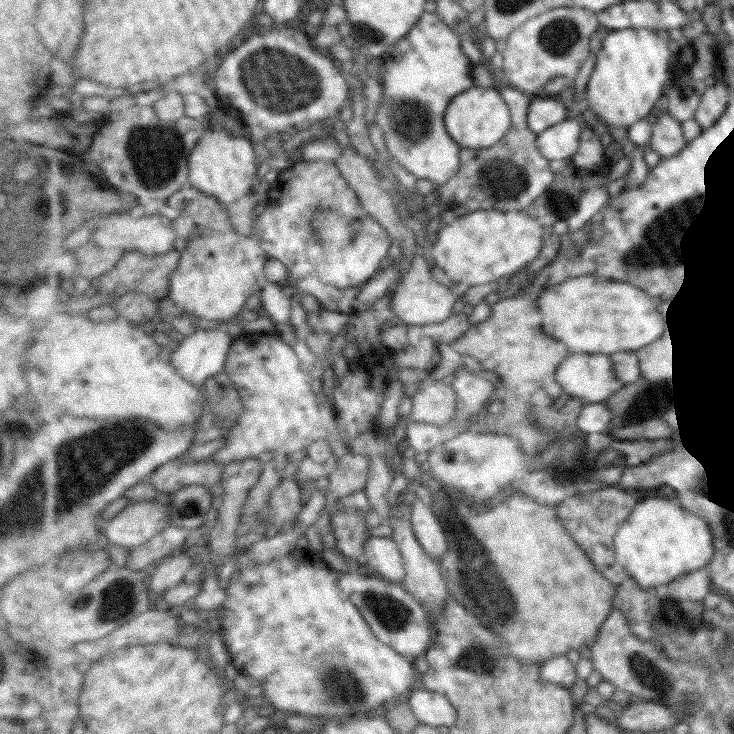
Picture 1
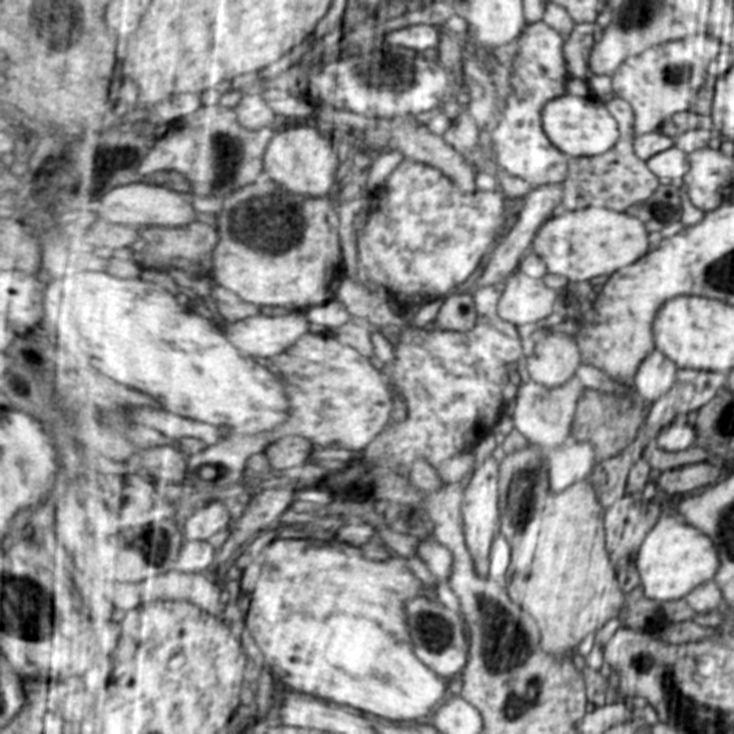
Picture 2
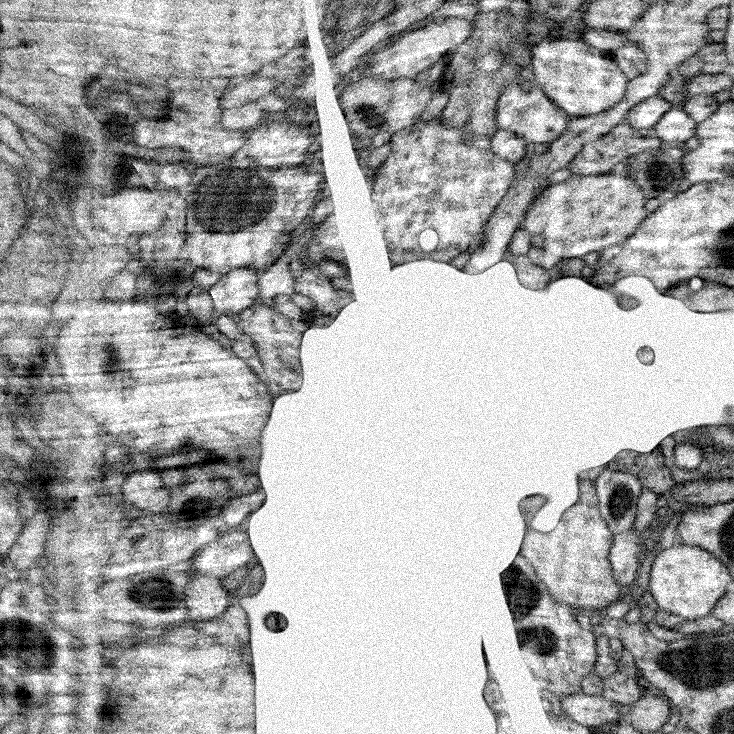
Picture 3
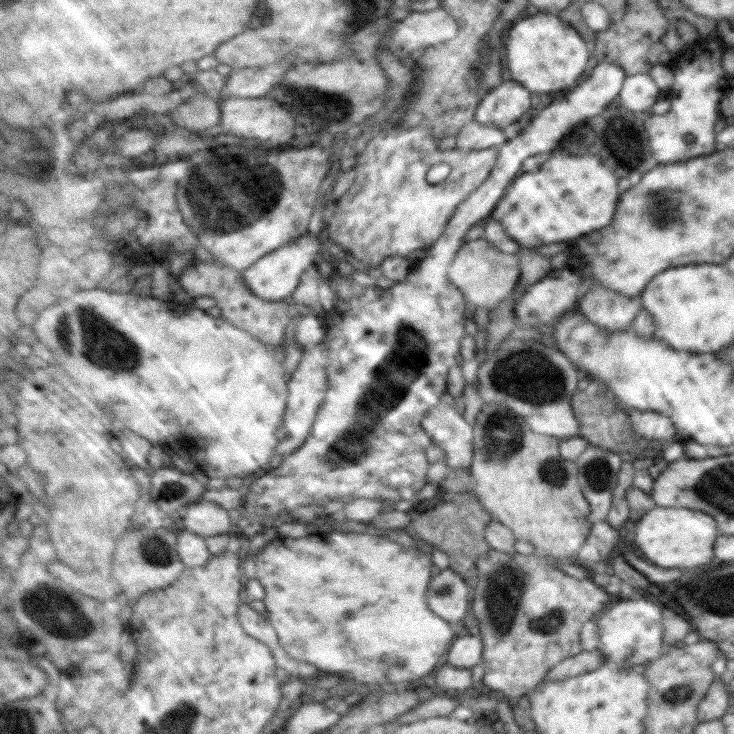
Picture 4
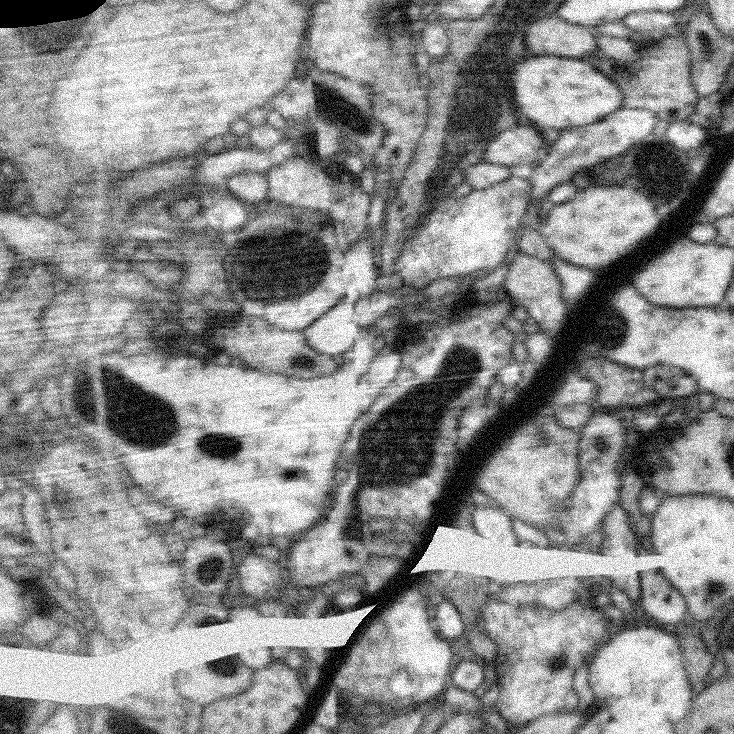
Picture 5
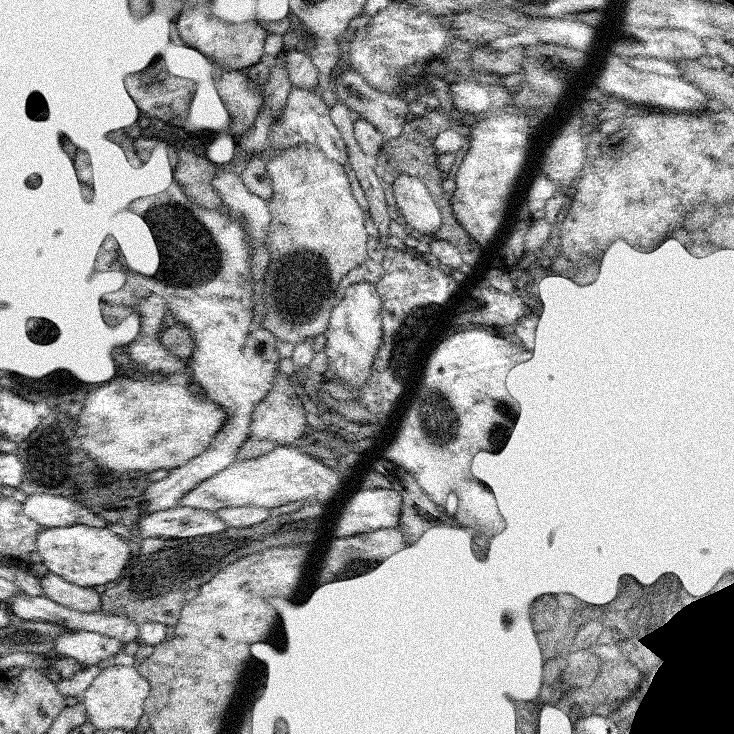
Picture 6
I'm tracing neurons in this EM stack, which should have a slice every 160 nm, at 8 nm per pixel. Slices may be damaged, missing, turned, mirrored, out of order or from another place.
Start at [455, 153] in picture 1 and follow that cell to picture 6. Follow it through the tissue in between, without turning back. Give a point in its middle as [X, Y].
[174, 521]

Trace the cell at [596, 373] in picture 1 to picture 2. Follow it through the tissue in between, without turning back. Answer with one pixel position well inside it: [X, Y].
[656, 375]

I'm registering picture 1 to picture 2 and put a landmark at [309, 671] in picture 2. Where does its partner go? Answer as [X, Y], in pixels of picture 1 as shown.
[301, 685]

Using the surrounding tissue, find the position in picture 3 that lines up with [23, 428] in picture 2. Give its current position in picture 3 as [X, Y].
[15, 489]

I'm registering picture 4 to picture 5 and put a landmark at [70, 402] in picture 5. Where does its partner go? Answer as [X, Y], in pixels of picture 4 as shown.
[49, 335]

